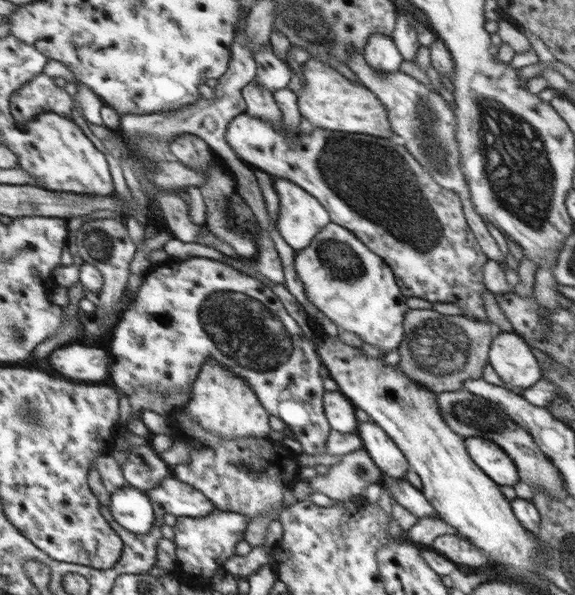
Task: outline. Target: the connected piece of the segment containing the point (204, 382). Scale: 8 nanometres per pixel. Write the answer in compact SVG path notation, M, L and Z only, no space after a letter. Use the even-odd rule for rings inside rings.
M207 359L201 367L201 373L196 378L189 400L184 405L187 415L202 429L227 439L239 437L267 438L272 435L271 417L263 406L254 389L242 379L217 363L215 359Z

